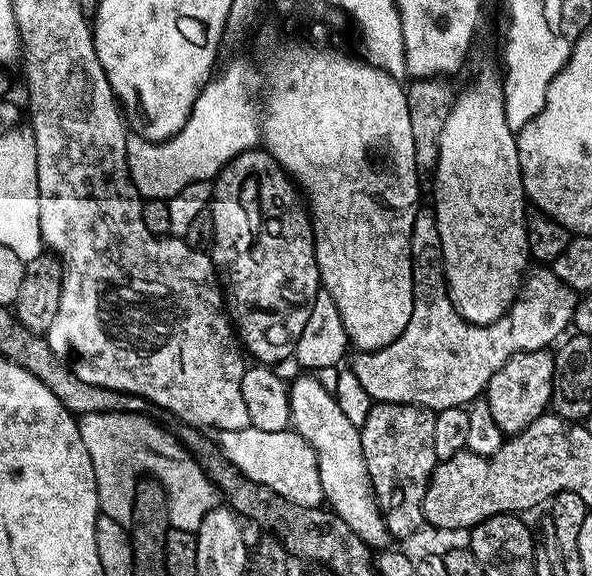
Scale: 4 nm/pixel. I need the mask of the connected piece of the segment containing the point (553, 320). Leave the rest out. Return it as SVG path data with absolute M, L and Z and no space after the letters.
M422 210L415 213L410 241L410 255L413 258L413 314L412 320L404 332L380 350L359 351L353 356L350 367L358 378L358 382L374 402L408 403L423 406L427 410L440 411L444 408L465 407L479 399L486 386L496 374L516 355L528 351L543 350L551 347L566 331L569 325L566 316L558 314L542 314L540 310L554 308L554 282L550 284L551 267L538 266L523 279L518 297L500 320L492 324L474 325L466 322L455 310L451 302L446 284L446 275L442 262L442 245L440 244L439 228L433 211Z

